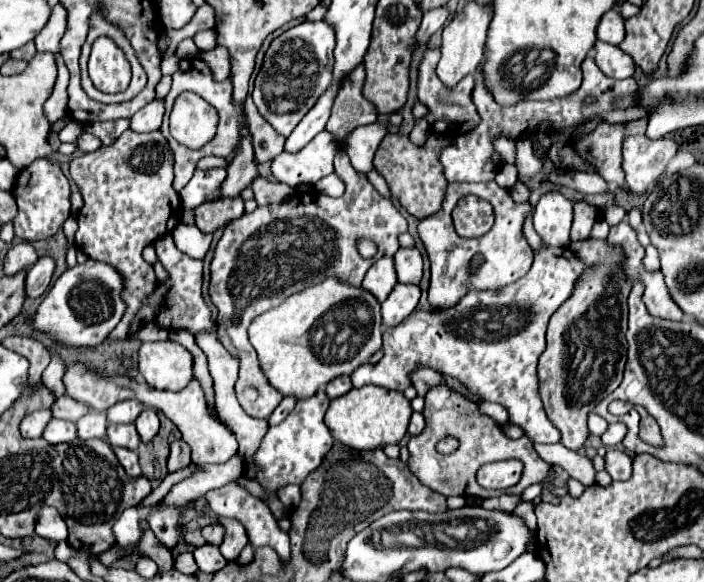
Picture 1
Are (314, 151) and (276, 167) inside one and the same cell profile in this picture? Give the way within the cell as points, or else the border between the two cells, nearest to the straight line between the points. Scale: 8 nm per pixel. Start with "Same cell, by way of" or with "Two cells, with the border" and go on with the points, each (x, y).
Same cell, by way of (294, 162)

